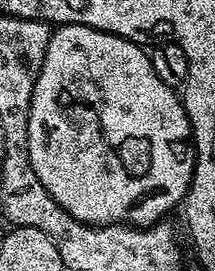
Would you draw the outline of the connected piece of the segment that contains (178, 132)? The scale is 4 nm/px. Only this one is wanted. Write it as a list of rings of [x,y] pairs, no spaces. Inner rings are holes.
[[[60,24],[52,30],[46,48],[46,56],[42,60],[42,68],[38,72],[38,80],[34,84],[34,96],[30,100],[30,120],[28,121],[28,155],[30,164],[34,168],[34,176],[38,176],[38,180],[42,180],[42,188],[46,188],[46,192],[50,192],[50,196],[54,196],[54,200],[58,200],[62,209],[70,212],[70,216],[74,216],[74,220],[85,222],[91,226],[118,226],[121,224],[137,228],[155,226],[161,220],[167,219],[164,217],[176,205],[177,209],[187,199],[188,189],[192,183],[192,173],[196,167],[196,148],[192,143],[192,125],[188,119],[188,113],[184,110],[181,95],[173,87],[162,84],[162,80],[158,80],[158,76],[148,74],[148,70],[140,70],[140,82],[132,82],[132,90],[124,90],[124,106],[136,106],[136,110],[128,110],[128,122],[132,122],[132,126],[120,126],[120,138],[116,138],[116,142],[124,142],[124,134],[128,134],[128,138],[132,138],[132,142],[136,142],[136,146],[80,146],[80,138],[76,138],[76,130],[80,130],[80,98],[84,98],[84,102],[88,102],[88,106],[100,106],[100,110],[104,110],[104,106],[112,106],[112,98],[108,98],[108,94],[104,94],[104,66],[148,66],[150,64],[148,54],[140,50],[143,49],[135,42],[128,42],[125,38],[119,38],[89,26]],[[144,142],[172,142],[172,146],[144,146]]]

